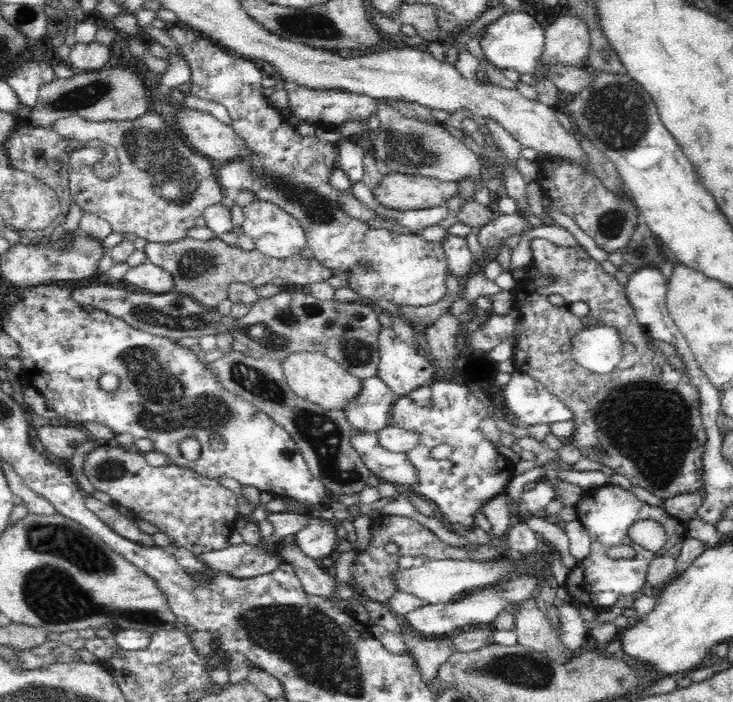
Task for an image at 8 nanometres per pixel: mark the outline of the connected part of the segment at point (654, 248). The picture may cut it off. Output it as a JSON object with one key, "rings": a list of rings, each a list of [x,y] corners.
{"rings":[[[639,221],[631,239],[623,248],[622,260],[632,264],[635,270],[646,266],[659,268],[665,260],[663,250],[659,238],[654,236],[646,223]]]}

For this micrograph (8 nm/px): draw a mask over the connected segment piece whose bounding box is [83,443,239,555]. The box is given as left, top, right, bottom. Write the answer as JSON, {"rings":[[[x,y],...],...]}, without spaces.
{"rings":[[[104,443],[86,455],[83,470],[96,490],[108,493],[113,504],[119,504],[139,519],[149,522],[158,532],[167,533],[176,547],[188,549],[194,555],[199,555],[230,546],[228,539],[239,518],[238,498],[233,491],[220,485],[218,479],[206,478],[192,469],[172,464],[150,466],[143,454],[136,449],[118,447],[113,443]]]}

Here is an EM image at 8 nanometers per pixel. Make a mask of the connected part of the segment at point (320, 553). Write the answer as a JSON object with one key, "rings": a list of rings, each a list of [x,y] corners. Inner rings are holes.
{"rings":[[[310,515],[308,526],[295,534],[295,542],[302,552],[312,560],[320,561],[337,550],[338,537],[335,526],[324,519]]]}

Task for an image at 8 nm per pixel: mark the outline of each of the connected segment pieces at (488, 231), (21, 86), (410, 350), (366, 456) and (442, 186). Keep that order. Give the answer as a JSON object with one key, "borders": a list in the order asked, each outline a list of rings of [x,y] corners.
{"borders":[[[[517,210],[513,214],[501,213],[500,216],[479,230],[477,233],[478,242],[488,253],[494,253],[499,244],[505,242],[506,238],[525,231],[527,222],[528,217],[523,216]]],[[[43,61],[26,62],[26,68],[18,68],[18,72],[10,78],[6,78],[6,82],[14,89],[20,102],[23,105],[34,108],[38,102],[38,90],[42,84],[50,84],[54,81],[56,74],[54,66]]],[[[383,327],[378,334],[378,377],[392,390],[392,393],[398,397],[407,398],[408,394],[420,387],[426,387],[433,381],[435,367],[421,355],[418,355],[416,349],[404,343],[396,337],[392,328]]],[[[354,432],[350,445],[360,455],[372,475],[381,480],[397,484],[399,487],[410,486],[414,482],[417,470],[408,461],[406,454],[386,451],[378,443],[376,432]]],[[[390,171],[378,187],[372,189],[372,193],[386,208],[422,210],[447,205],[459,191],[456,182]]]]}

